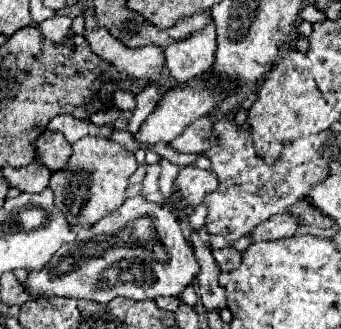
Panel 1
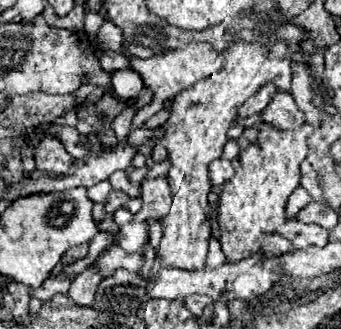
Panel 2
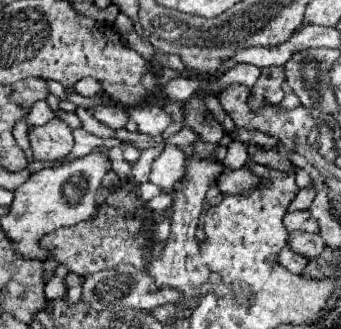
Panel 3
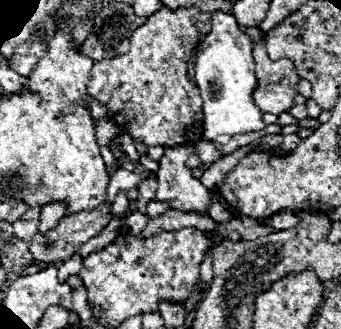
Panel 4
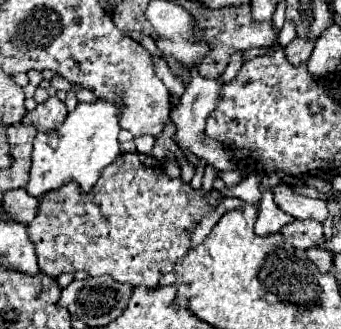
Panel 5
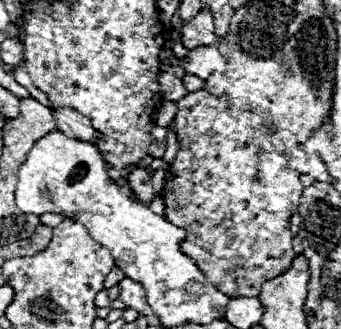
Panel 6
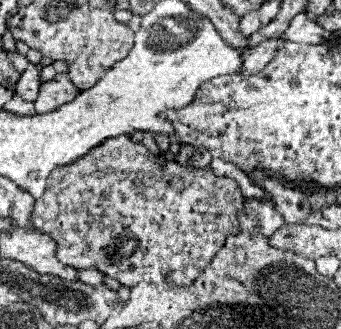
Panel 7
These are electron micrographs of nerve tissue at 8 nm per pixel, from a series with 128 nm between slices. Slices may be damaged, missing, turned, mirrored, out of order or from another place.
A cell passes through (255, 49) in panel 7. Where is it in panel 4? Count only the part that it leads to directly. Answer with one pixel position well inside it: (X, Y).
(176, 185)

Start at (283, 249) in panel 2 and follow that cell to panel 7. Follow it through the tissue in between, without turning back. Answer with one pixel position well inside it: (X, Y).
(328, 266)

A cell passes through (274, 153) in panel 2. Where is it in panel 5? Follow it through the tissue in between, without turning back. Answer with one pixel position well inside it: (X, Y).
(258, 288)

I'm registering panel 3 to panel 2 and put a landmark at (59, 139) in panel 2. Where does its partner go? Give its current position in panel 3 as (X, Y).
(62, 128)

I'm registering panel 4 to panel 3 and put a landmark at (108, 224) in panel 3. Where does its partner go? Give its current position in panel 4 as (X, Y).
(165, 78)

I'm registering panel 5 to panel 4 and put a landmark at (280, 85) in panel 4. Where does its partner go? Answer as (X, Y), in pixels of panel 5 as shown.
(40, 131)

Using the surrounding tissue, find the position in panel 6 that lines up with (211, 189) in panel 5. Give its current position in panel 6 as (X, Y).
(187, 120)

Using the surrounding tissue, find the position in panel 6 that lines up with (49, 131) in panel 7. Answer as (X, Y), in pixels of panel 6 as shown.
(160, 290)

